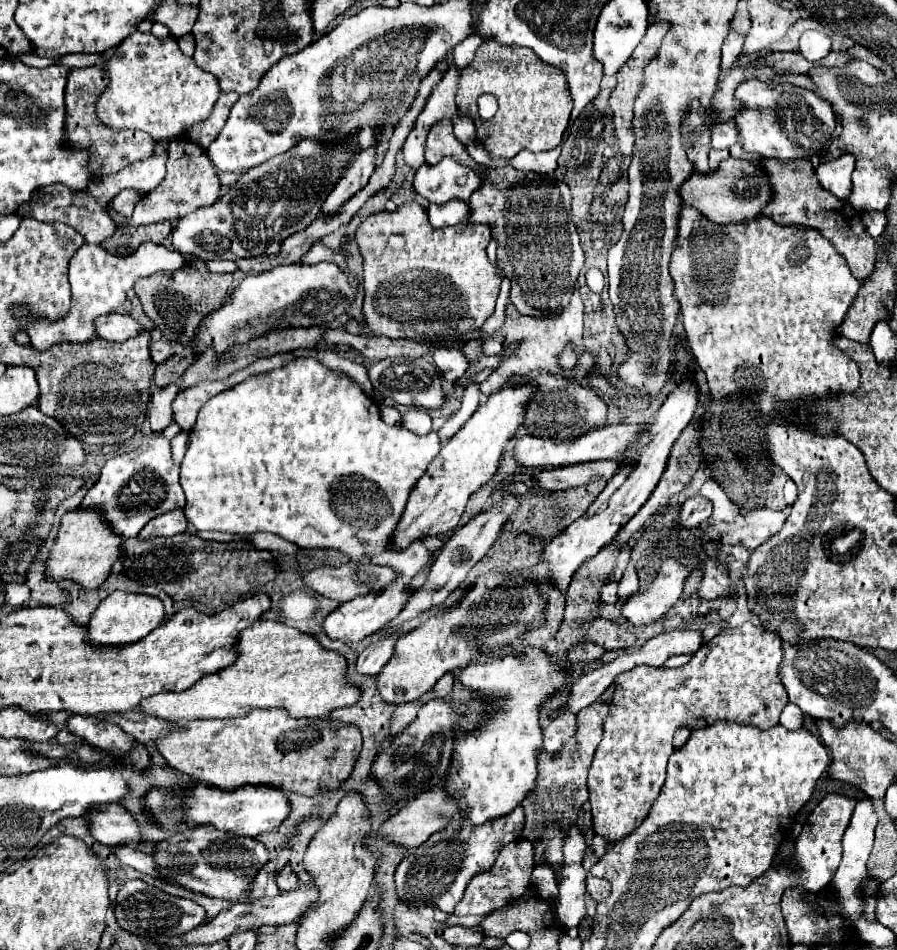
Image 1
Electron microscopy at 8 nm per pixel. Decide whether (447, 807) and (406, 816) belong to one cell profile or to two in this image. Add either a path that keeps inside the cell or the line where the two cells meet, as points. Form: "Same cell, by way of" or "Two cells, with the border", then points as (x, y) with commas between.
Same cell, by way of (426, 813)

